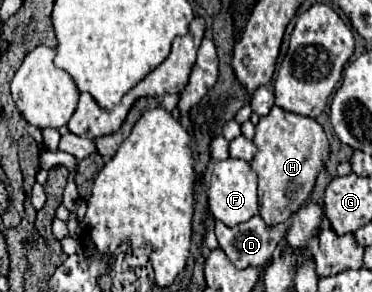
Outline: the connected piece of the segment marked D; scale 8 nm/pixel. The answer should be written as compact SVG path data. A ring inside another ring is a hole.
M253 216L249 222L237 226L215 224L215 234L221 250L237 268L263 266L275 254L279 242L285 236L285 224L267 226L261 216Z

